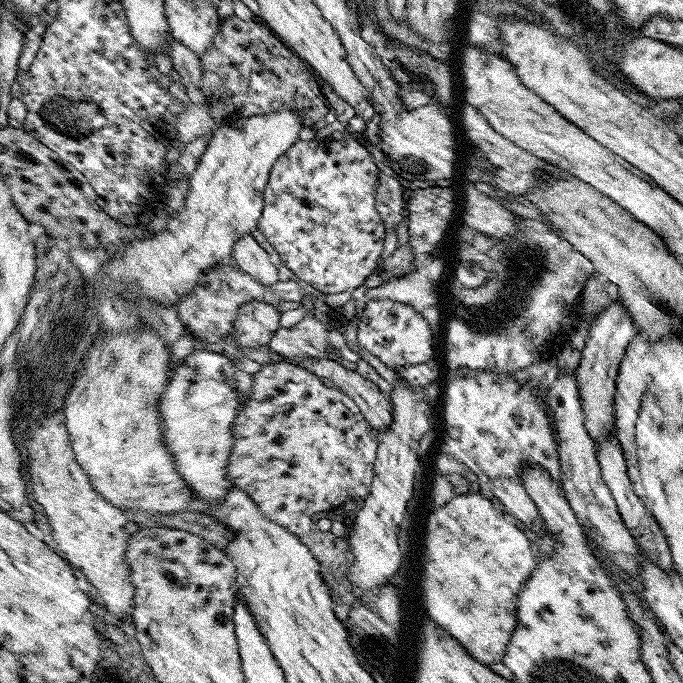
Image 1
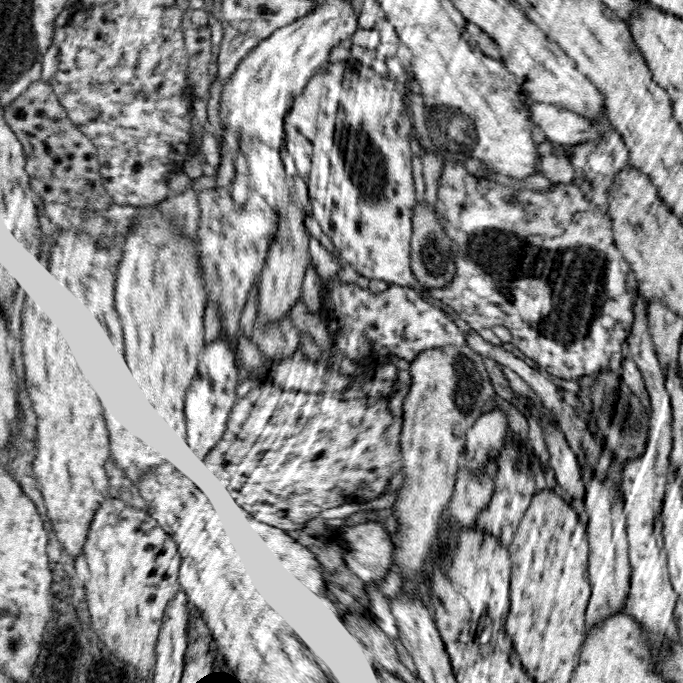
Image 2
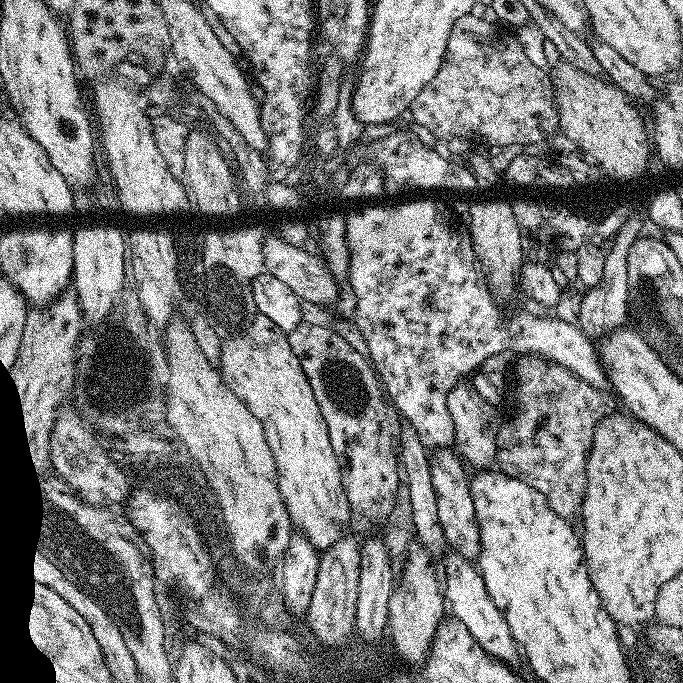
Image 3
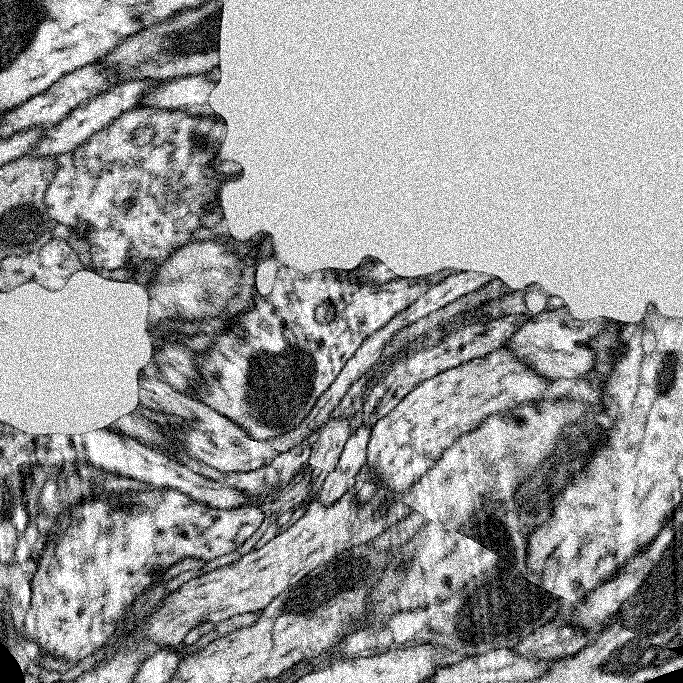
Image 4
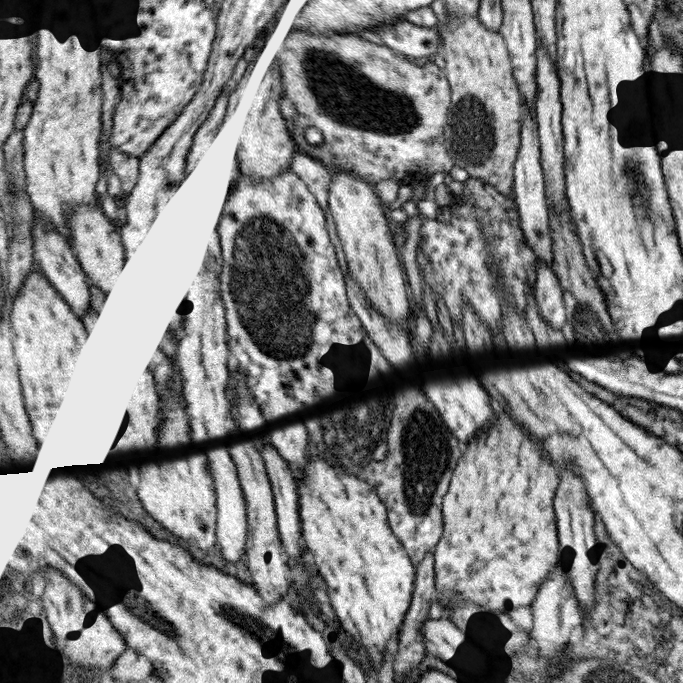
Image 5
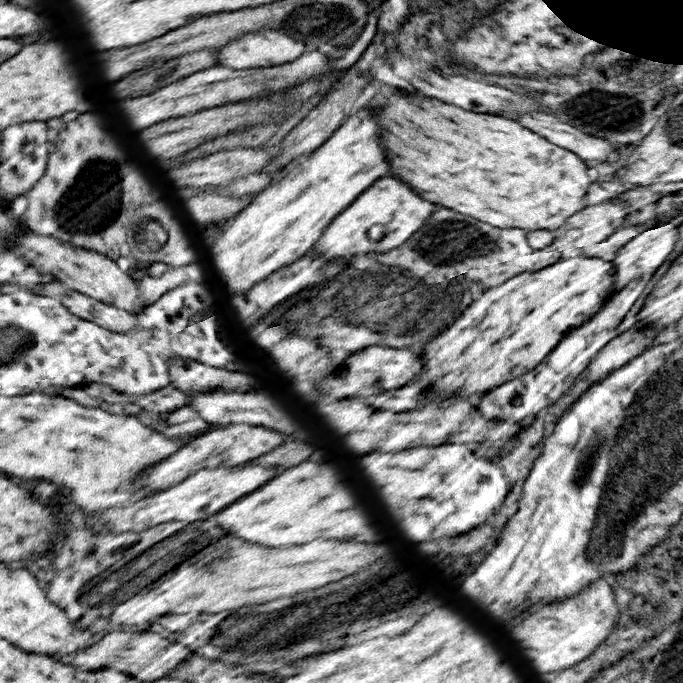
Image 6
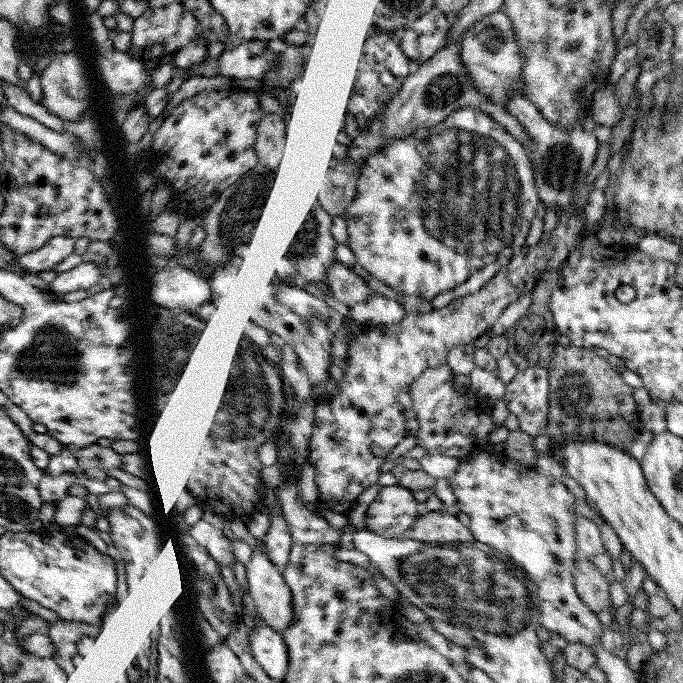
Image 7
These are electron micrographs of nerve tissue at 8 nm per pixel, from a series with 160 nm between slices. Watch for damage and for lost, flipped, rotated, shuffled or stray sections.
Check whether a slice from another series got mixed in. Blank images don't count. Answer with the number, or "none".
7

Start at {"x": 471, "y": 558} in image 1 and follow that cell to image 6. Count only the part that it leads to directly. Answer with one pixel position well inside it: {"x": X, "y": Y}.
{"x": 495, "y": 169}

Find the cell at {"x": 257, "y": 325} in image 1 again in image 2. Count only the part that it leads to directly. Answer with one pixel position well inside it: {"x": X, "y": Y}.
{"x": 284, "y": 276}

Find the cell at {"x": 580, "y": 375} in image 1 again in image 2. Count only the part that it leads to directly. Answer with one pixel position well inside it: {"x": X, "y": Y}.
{"x": 665, "y": 326}

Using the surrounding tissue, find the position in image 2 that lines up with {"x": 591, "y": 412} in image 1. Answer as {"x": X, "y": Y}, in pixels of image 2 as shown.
{"x": 659, "y": 414}

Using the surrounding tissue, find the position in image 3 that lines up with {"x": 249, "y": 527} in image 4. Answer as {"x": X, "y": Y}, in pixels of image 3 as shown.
{"x": 278, "y": 180}

